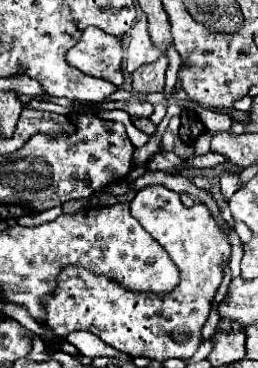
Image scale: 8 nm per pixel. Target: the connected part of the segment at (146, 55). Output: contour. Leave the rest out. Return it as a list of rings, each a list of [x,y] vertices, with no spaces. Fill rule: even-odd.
[[[141,16],[135,26],[131,28],[129,32],[131,40],[129,40],[129,48],[127,48],[127,62],[125,62],[125,68],[129,72],[133,72],[135,68],[143,66],[143,64],[149,64],[153,60],[157,60],[161,56],[161,50],[155,48],[151,36],[149,36],[149,30],[147,30],[147,18]]]

